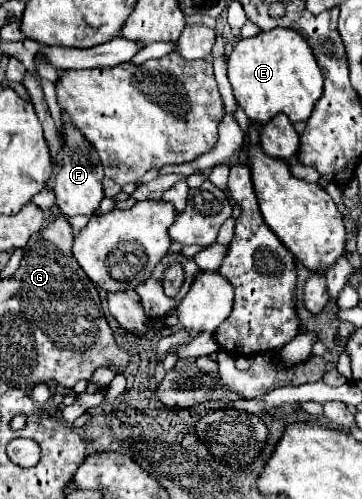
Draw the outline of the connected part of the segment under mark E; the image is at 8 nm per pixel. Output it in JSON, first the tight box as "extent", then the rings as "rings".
{"extent":[228,29,322,125],"rings":[[[292,29],[260,31],[256,37],[240,39],[228,57],[228,79],[248,119],[260,125],[278,113],[286,113],[292,123],[306,121],[322,95],[322,71],[304,37]]]}

